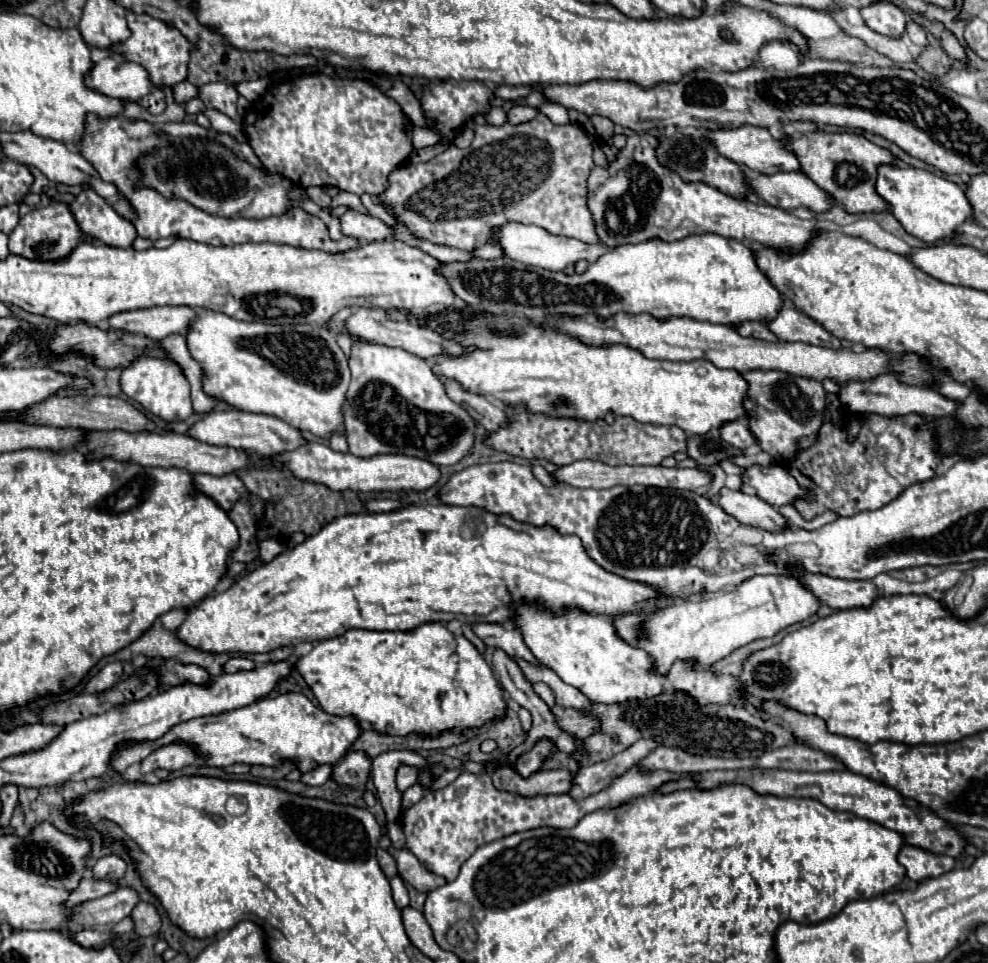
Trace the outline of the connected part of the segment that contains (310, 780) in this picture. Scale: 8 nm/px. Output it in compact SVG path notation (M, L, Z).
M323 764L323 766L317 766L315 770L303 774L301 782L309 784L309 786L321 786L321 784L325 784L329 780L329 776L331 776L331 766Z

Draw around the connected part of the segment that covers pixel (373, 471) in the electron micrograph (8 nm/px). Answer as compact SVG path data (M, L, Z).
M303 444L293 452L285 452L275 456L285 464L297 478L313 480L325 484L331 490L355 490L355 492L399 492L399 490L427 490L437 484L441 470L435 464L427 464L427 460L419 460L415 456L371 456L357 458L353 454L341 454L331 450L327 444Z

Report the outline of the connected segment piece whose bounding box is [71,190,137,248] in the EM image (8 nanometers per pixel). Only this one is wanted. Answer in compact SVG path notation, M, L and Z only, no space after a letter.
M83 190L71 204L83 234L97 238L109 246L129 248L137 238L135 226L119 216L99 194L93 190Z

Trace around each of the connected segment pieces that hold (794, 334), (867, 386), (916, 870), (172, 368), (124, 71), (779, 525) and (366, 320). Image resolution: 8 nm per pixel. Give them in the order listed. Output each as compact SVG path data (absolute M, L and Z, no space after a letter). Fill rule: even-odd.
M785 306L779 316L767 324L767 328L783 342L805 342L823 348L841 348L841 340L829 334L819 322L809 318L807 314Z
M879 374L871 380L847 380L839 384L839 400L841 404L857 414L879 414L879 416L899 416L899 414L919 414L919 416L951 416L957 410L957 402L947 400L945 396L933 392L931 388L911 386L905 382L899 382L893 374Z
M903 844L897 854L899 864L905 866L907 876L915 882L921 882L931 876L939 876L943 872L949 872L955 866L955 860L951 856L933 854L923 848L915 848L909 844Z
M141 356L133 360L131 366L123 368L121 372L121 390L139 402L147 412L151 412L155 418L161 418L165 422L175 420L187 420L193 414L191 398L189 398L189 382L173 360L161 360L161 358L149 358Z
M113 56L95 64L85 82L89 88L119 100L139 100L157 90L157 86L151 84L149 72L141 64Z
M721 490L719 506L737 518L741 524L749 524L755 528L763 528L767 532L783 532L787 528L787 518L779 514L779 510L757 496L749 496L737 490Z
M355 308L355 312L347 320L347 332L351 336L357 336L357 338L363 338L363 340L369 340L369 342L377 342L377 344L385 344L385 346L393 346L393 348L403 348L411 354L425 358L425 360L431 360L435 356L463 356L463 354L475 350L475 346L463 348L459 342L447 340L447 338L439 336L437 332L419 328L413 322L391 322L385 316L385 312L381 312L377 308Z

